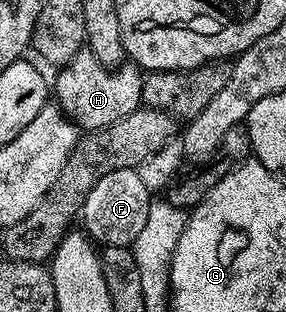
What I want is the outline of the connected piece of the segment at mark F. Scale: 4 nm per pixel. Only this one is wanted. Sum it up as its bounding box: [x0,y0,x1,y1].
[81,168,152,248]

